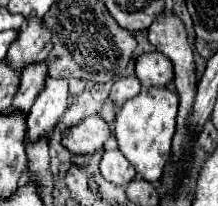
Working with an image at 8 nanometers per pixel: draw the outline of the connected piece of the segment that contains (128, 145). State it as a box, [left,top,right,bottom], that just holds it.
[116,89,178,183]

